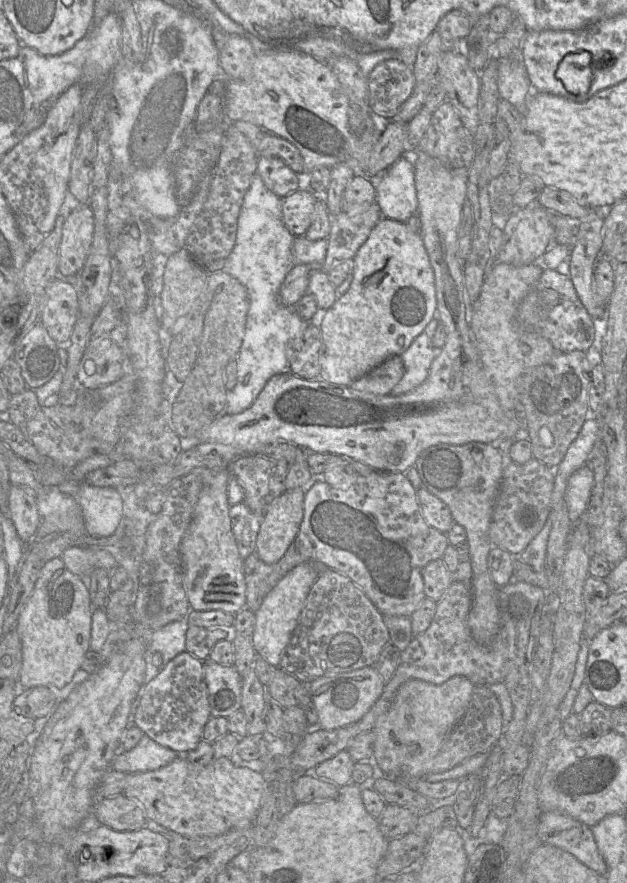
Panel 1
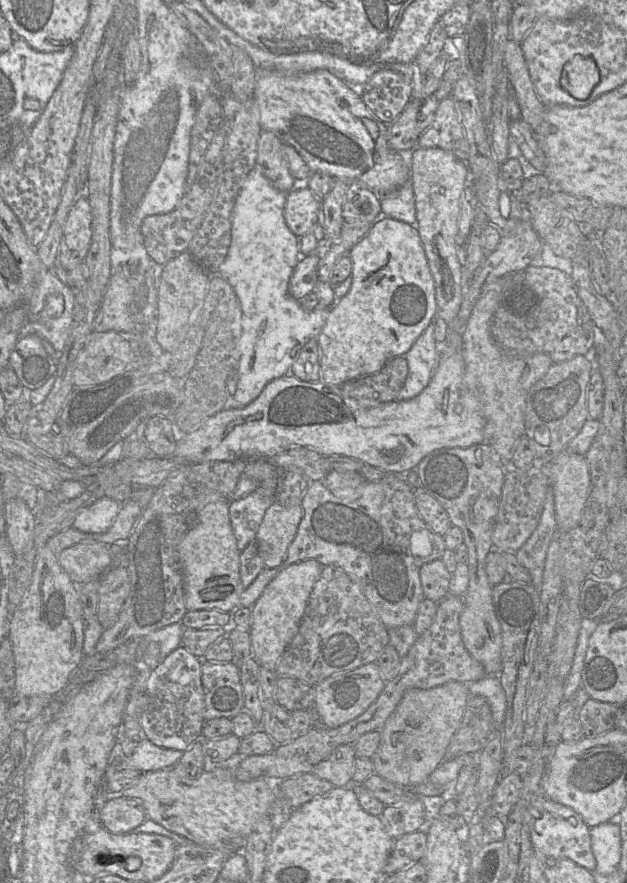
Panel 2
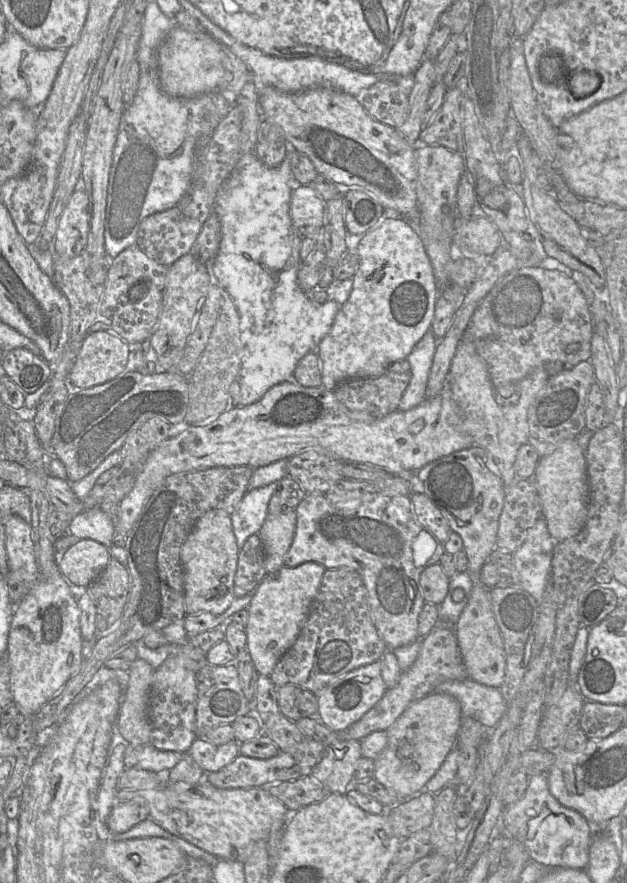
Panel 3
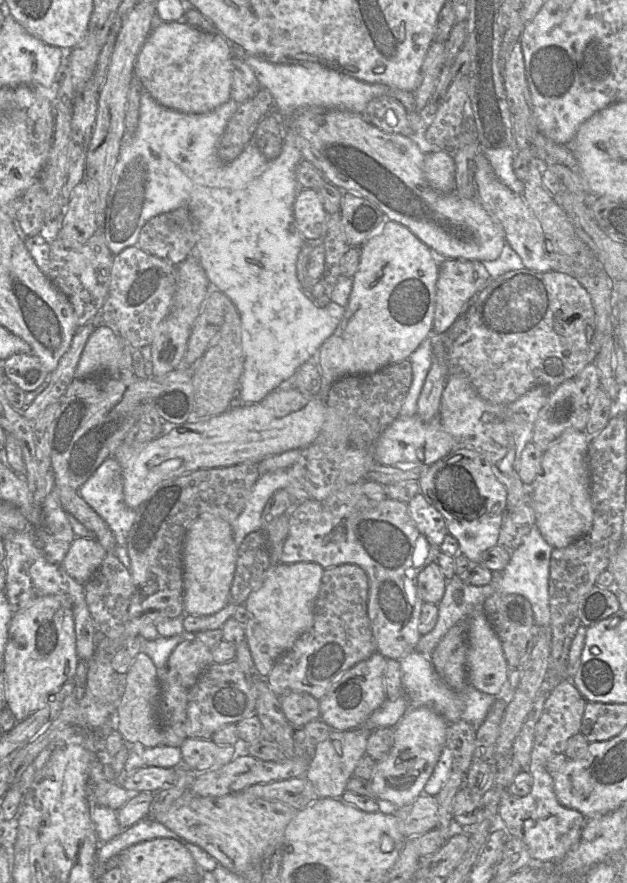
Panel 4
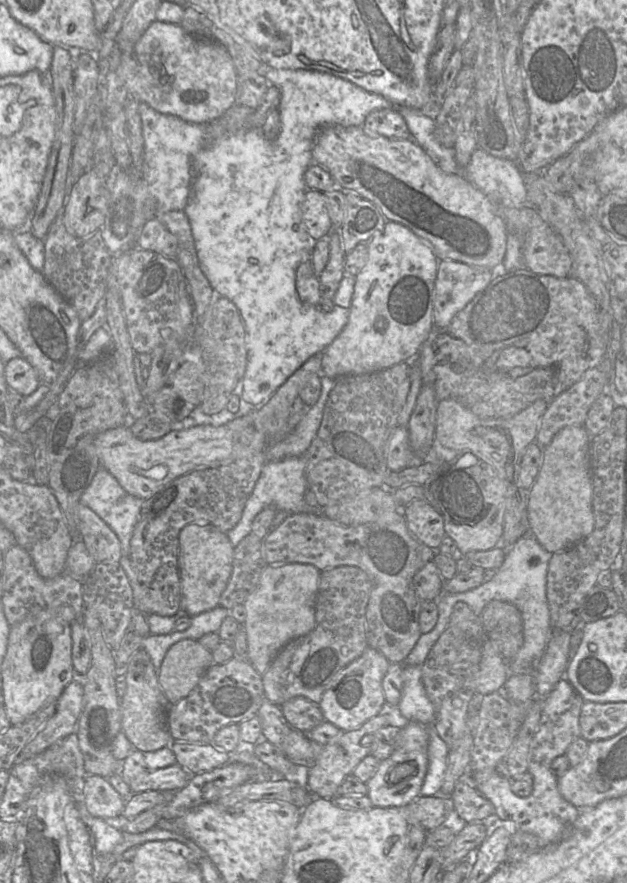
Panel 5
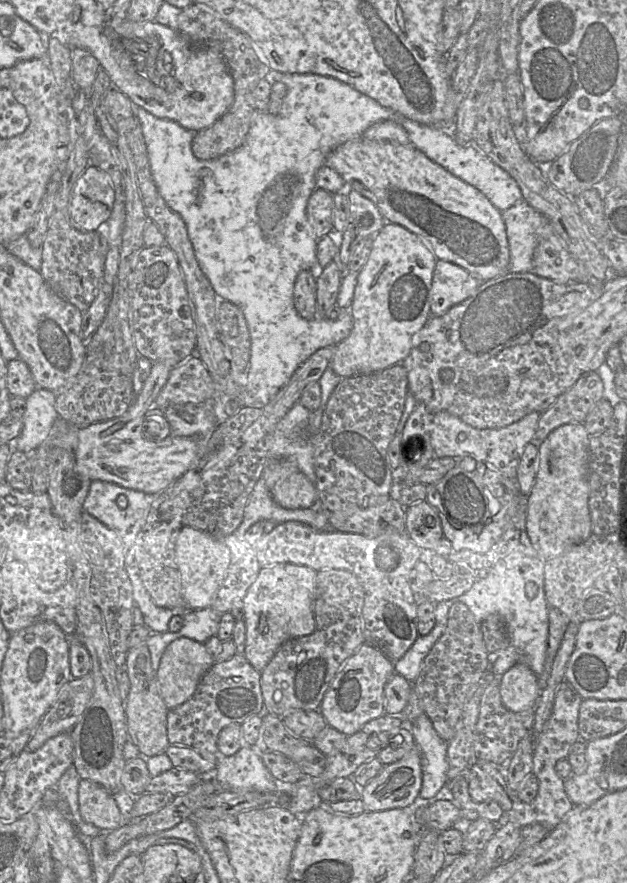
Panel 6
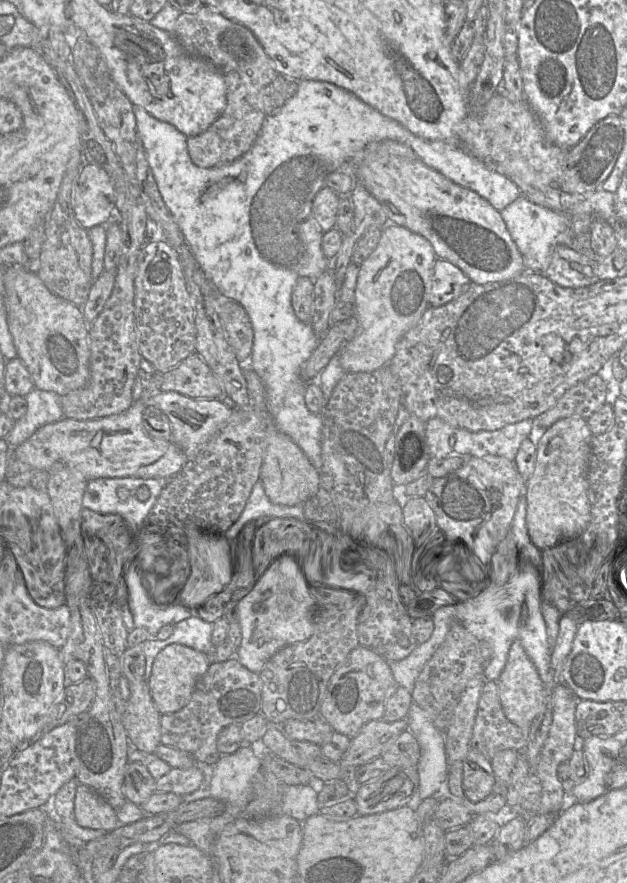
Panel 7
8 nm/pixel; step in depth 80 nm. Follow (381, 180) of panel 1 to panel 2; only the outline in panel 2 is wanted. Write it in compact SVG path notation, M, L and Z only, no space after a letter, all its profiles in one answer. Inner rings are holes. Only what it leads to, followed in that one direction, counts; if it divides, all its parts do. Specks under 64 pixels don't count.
M411 178L400 188L381 195L382 216L416 225L415 196Z

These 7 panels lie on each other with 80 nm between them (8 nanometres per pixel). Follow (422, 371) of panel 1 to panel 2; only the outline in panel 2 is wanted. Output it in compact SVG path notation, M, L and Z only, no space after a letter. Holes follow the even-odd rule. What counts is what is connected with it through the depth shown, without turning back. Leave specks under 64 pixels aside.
M435 322L428 325L404 355L408 374L396 401L406 401L419 395L429 384L439 363L439 344L434 338Z

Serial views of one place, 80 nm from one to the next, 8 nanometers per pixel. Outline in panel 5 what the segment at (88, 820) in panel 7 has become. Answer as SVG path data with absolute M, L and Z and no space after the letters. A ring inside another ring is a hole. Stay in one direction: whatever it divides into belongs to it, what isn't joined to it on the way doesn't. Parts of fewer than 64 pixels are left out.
M85 775L83 795L85 806L93 817L106 820L122 815L125 802L105 778Z

